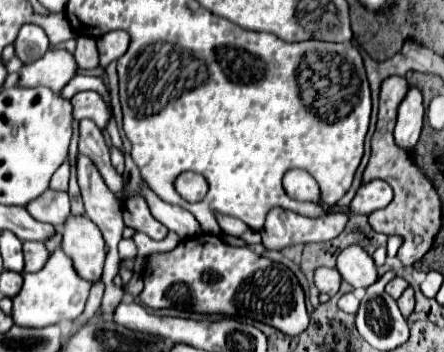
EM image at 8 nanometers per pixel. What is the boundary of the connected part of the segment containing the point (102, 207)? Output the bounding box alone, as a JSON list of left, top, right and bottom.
[77,155,123,317]

